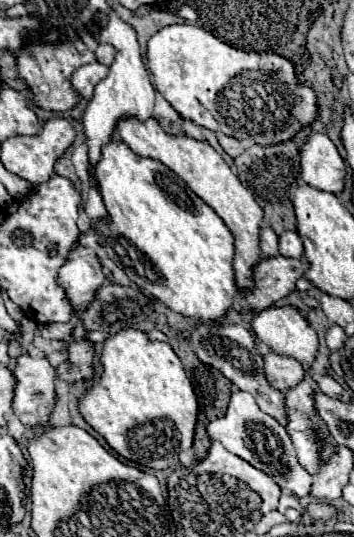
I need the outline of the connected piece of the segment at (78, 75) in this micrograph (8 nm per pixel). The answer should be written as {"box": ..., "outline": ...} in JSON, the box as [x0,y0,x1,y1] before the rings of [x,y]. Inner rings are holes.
{"box":[72,61,108,99],"outline":[[[98,61],[84,65],[72,75],[72,85],[84,99],[90,99],[94,93],[94,87],[98,85],[98,81],[102,81],[106,77],[106,73],[108,73],[108,67]]]}

